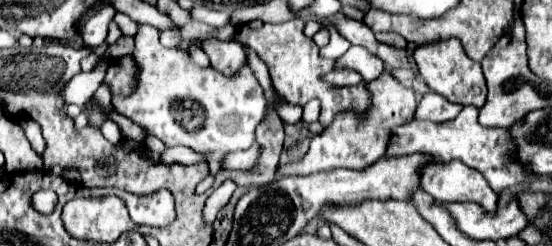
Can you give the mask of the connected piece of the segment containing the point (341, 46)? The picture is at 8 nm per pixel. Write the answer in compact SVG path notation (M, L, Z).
M330 26L330 44L322 48L322 56L324 58L340 58L352 44L346 38L340 38L338 30L334 26Z

